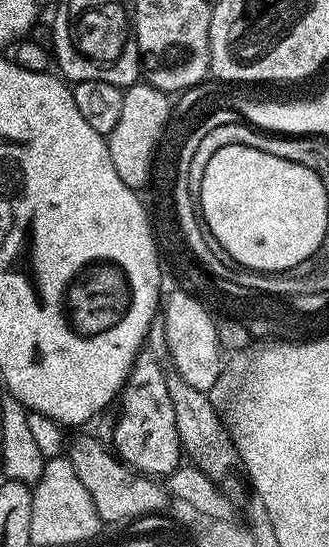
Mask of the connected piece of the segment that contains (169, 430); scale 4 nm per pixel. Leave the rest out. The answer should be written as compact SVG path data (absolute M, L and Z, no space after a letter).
M148 351L142 352L133 363L119 398L121 414L113 425L112 448L130 469L154 479L165 479L183 465L179 431L167 384L159 363Z

